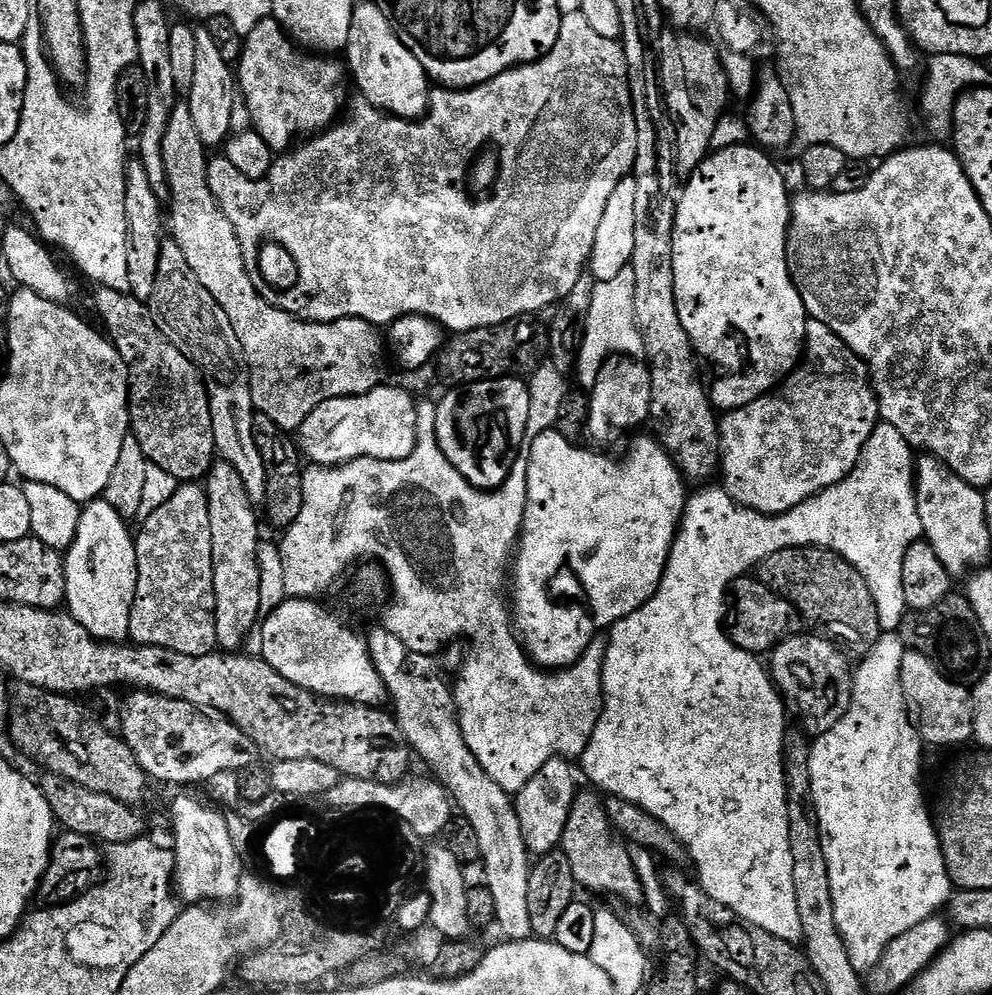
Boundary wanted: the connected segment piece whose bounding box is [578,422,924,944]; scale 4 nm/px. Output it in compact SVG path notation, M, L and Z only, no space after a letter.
M881 422L876 425L874 434L870 434L854 470L841 484L836 484L825 492L819 492L817 496L810 497L806 502L794 506L790 511L784 512L780 516L767 516L764 512L755 512L749 508L743 508L741 504L736 504L730 498L730 494L720 486L716 486L716 488L704 486L701 487L704 488L701 492L693 491L689 495L688 505L684 508L684 517L680 520L680 530L676 534L676 541L672 547L672 553L658 590L637 612L612 625L606 636L608 649L604 663L604 703L600 709L598 722L594 726L594 734L590 734L590 742L578 758L578 764L584 767L585 778L592 783L589 785L595 786L601 793L607 794L609 797L629 800L632 804L637 804L642 810L646 810L654 818L658 818L680 839L687 857L690 860L692 858L693 862L696 863L697 874L695 873L695 875L698 877L698 883L701 888L706 890L706 894L710 894L710 898L722 902L722 906L730 906L730 910L734 910L734 914L746 918L746 922L754 922L754 926L762 926L762 930L770 930L770 934L774 934L791 944L796 944L801 939L804 927L800 921L798 898L794 892L794 857L790 854L788 795L784 781L784 733L786 731L784 716L786 717L786 705L772 682L769 669L765 665L763 668L756 661L759 659L753 653L739 648L728 636L724 627L726 597L735 580L749 575L757 565L775 552L796 547L828 548L838 555L844 556L846 562L862 574L862 578L866 580L866 584L874 596L874 602L877 604L878 618L883 631L888 634L889 632L895 633L909 611L906 594L902 590L904 559L910 546L917 543L924 534L922 518L918 518L918 506L916 505L915 475L916 465L912 445L906 442L906 438L902 438L902 434L898 430L894 430L894 426Z

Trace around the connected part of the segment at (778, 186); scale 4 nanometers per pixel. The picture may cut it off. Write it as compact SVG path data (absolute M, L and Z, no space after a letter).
M748 142L713 151L696 167L695 172L687 177L676 201L676 225L672 245L674 246L674 294L678 302L678 316L682 318L686 334L692 340L692 347L697 353L701 357L712 356L712 364L716 367L716 381L710 384L710 399L717 409L725 413L733 412L735 408L746 406L759 396L766 396L773 391L785 376L798 367L806 348L810 317L788 269L788 227L792 221L792 201L788 184L784 181L779 166L768 156L771 155L765 149Z

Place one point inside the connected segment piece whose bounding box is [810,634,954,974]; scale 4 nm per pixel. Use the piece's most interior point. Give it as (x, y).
(887, 872)

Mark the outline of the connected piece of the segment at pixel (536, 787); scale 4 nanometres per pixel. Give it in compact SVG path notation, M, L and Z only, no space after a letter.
M565 757L551 759L538 770L538 774L530 778L530 782L523 787L523 790L515 795L514 803L519 826L522 828L523 842L529 855L533 857L539 858L555 851L565 834L569 812L573 808L573 798L578 791L570 764L571 761Z

